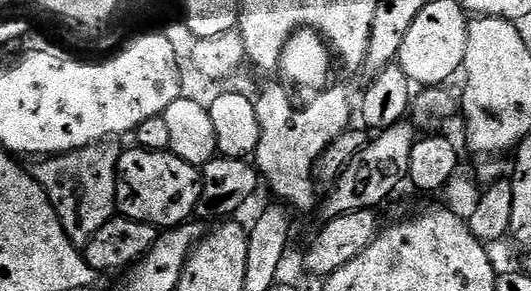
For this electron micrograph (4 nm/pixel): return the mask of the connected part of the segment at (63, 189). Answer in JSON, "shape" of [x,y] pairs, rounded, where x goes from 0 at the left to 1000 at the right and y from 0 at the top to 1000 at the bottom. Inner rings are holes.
{"shape":[[[215,495],[160,502],[126,529],[105,529],[92,553],[73,553],[66,567],[72,574],[60,584],[66,619],[79,636],[81,660],[100,701],[121,797],[149,852],[160,852],[166,825],[181,811],[181,794],[196,784],[200,753],[218,735],[226,515],[207,498]]]}

